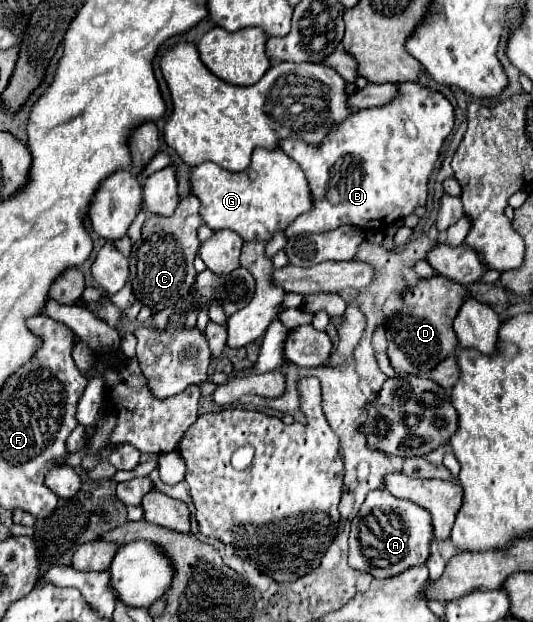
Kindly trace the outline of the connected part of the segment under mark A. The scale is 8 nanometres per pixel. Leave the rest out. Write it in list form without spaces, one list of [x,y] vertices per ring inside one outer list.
[[[375,489],[367,495],[357,517],[351,521],[349,533],[349,565],[353,569],[371,573],[373,577],[391,577],[407,567],[421,565],[429,557],[429,543],[433,539],[431,515],[409,499],[397,499],[385,489]]]

